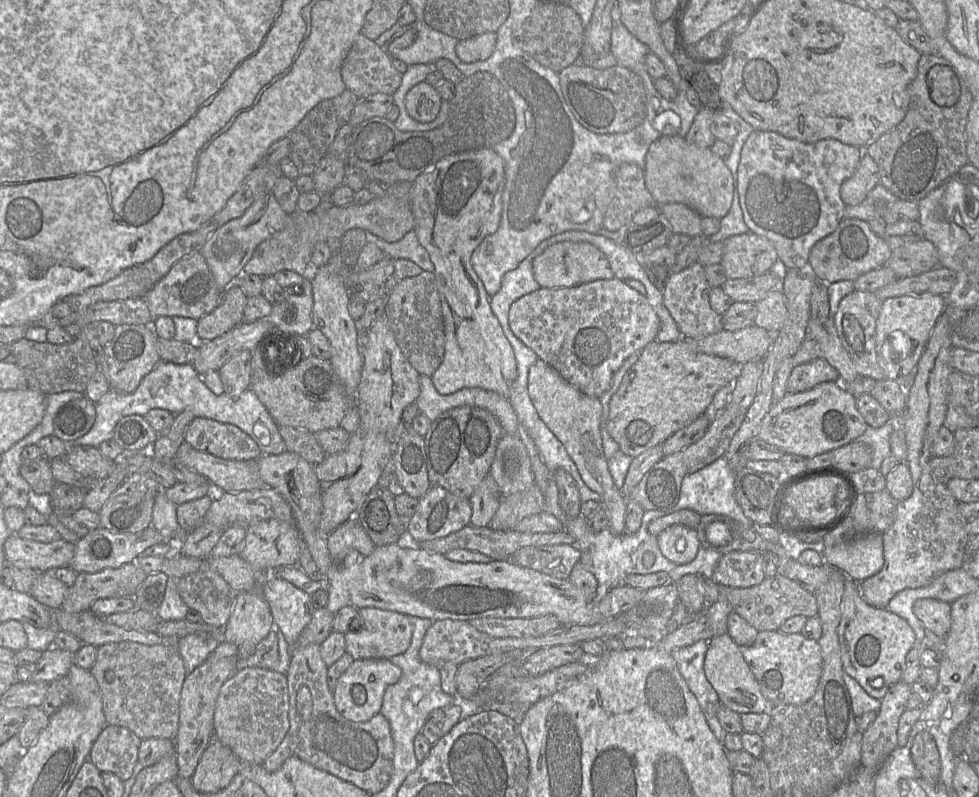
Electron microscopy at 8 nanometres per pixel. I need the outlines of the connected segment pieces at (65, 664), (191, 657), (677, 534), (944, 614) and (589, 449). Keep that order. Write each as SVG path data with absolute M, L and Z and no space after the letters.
M51 647L43 652L37 662L37 668L28 682L52 682L56 679L67 677L74 663L73 653Z
M193 633L180 638L178 652L186 673L190 674L205 662L218 645L219 642L215 638L203 633Z
M672 525L658 536L658 545L662 554L676 564L692 562L700 548L697 530L684 525Z
M921 598L913 604L913 612L924 627L945 639L951 628L951 604L934 598Z
M540 358L529 368L528 394L539 417L564 445L583 481L601 496L601 504L609 518L610 531L615 535L623 534L627 499L616 487L604 454L601 435L603 407L599 398L586 395L575 388Z

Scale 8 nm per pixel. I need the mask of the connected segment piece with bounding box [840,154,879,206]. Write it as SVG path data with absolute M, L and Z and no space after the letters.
M863 154L854 174L840 187L840 196L845 205L861 203L879 183L879 169L876 162Z

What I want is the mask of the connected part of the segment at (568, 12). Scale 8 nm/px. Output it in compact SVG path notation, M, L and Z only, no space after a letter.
M539 2L530 16L514 31L512 40L516 47L536 62L560 73L561 70L579 60L584 28L578 14L567 3Z

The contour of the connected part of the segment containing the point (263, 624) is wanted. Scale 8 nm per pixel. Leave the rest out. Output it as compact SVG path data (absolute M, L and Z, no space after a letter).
M259 590L236 594L230 618L223 628L225 642L237 646L238 668L251 666L256 646L273 629L268 602Z

